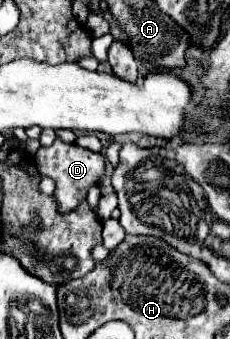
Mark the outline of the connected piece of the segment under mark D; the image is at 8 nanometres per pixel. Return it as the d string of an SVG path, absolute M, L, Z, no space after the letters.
M55 139L55 143L49 145L49 147L41 147L35 153L35 159L37 159L39 173L45 175L45 177L51 177L55 181L53 197L55 197L59 213L69 213L69 211L77 209L77 205L81 201L85 201L87 191L93 185L99 185L101 177L105 175L105 157L101 153L93 153L85 147L75 145L75 143L67 145L61 139Z

